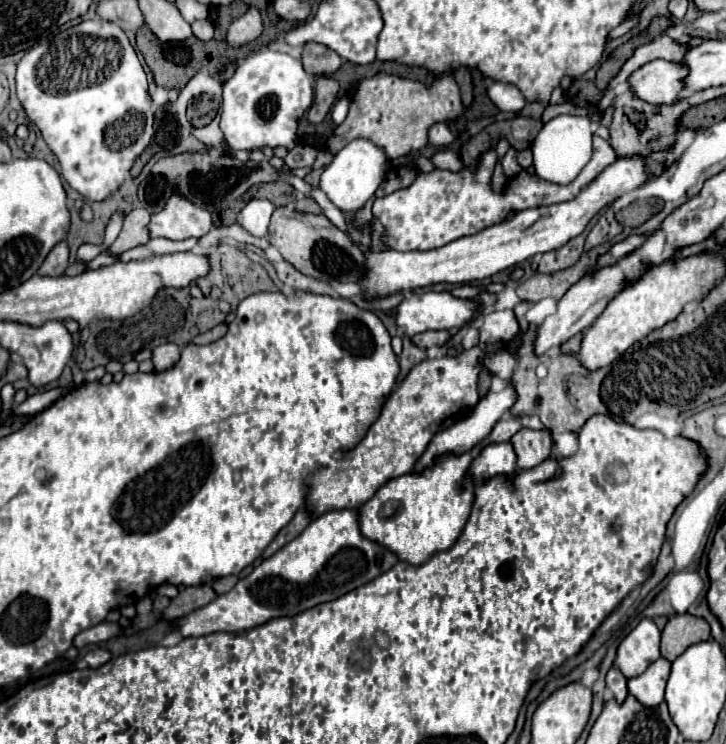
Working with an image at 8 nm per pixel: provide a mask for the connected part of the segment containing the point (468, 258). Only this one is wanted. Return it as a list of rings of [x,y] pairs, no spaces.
[[[685,129],[675,137],[675,143],[669,149],[653,151],[649,155],[631,155],[625,159],[623,157],[617,159],[615,163],[605,167],[589,185],[585,185],[575,199],[517,211],[505,221],[491,225],[475,235],[451,241],[449,245],[441,249],[409,251],[409,253],[391,249],[383,253],[373,253],[367,247],[361,247],[367,255],[367,269],[369,269],[365,277],[361,279],[361,287],[365,289],[367,297],[373,297],[373,295],[389,295],[389,293],[403,291],[403,289],[419,289],[419,287],[427,287],[427,285],[435,285],[443,281],[445,283],[469,283],[469,281],[491,277],[537,253],[553,251],[565,245],[569,239],[577,237],[585,229],[585,225],[593,219],[593,215],[597,215],[603,207],[613,203],[617,197],[647,183],[653,177],[649,171],[649,161],[659,161],[665,169],[671,167],[683,155],[683,151],[691,145],[693,135],[695,135],[693,129]]]

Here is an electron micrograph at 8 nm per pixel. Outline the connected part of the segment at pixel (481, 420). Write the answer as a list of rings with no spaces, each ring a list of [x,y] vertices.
[[[507,385],[501,393],[487,393],[487,397],[483,397],[483,399],[477,403],[477,407],[473,409],[473,413],[471,413],[469,417],[457,421],[455,425],[447,427],[445,431],[437,433],[437,435],[431,439],[429,447],[425,449],[425,453],[421,455],[421,459],[417,461],[415,471],[421,471],[421,469],[429,467],[429,465],[433,463],[433,457],[437,457],[437,455],[443,455],[443,453],[463,453],[463,451],[475,447],[477,443],[481,443],[481,441],[491,433],[493,425],[501,419],[501,415],[503,415],[513,403],[515,403],[515,389],[513,389],[511,385]]]

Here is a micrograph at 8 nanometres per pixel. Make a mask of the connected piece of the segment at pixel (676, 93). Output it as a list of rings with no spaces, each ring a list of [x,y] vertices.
[[[655,59],[629,77],[635,95],[653,105],[673,105],[681,101],[683,81],[687,77],[687,63]]]

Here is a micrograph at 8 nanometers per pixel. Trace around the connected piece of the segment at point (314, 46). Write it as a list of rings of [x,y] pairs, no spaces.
[[[307,43],[303,47],[303,67],[309,75],[331,75],[339,65],[341,59],[333,49],[319,43]]]

